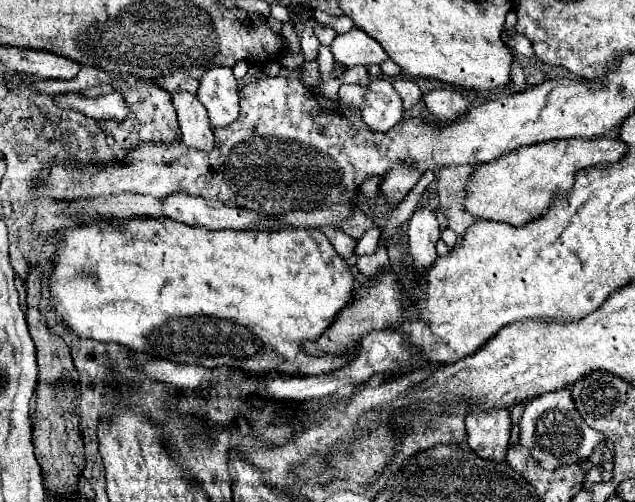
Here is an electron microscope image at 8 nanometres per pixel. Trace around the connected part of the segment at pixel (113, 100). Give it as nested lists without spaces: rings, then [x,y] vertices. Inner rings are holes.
[[[72,92],[56,98],[58,106],[72,108],[82,114],[88,114],[94,120],[118,120],[122,122],[128,116],[128,102],[120,92],[110,92],[98,98],[86,98],[84,94]]]

